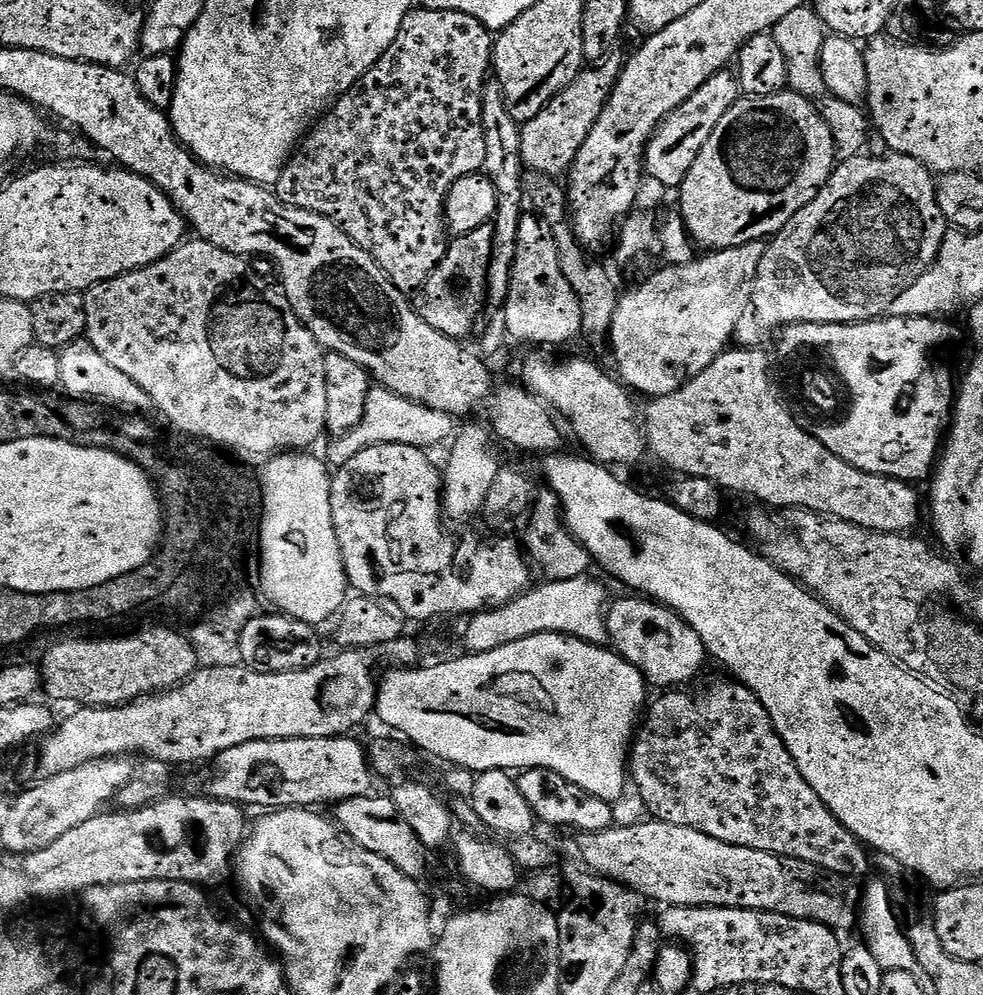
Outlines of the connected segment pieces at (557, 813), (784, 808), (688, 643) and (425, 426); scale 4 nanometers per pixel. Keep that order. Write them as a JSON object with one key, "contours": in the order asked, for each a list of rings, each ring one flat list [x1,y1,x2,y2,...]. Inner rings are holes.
{"contours":[[[545,768,525,769,518,777,517,784,520,793,528,802,535,819,539,823,550,826,562,826,564,828,577,828,580,834,595,834,604,832,613,827,615,823,613,805,581,787,570,783,568,779,562,778,556,771],[521,776,521,777,520,777]],[[735,679,712,680,709,684,704,684,701,688,688,686,683,690,668,690,656,701,647,705,642,716,642,723,634,736,634,743,630,749,630,776,634,781,634,788,640,791,640,800,648,807,648,816,653,820,660,820,666,823,673,823,677,826,688,826,693,830,702,831,710,838,716,838,720,842,729,843,730,846,749,847,752,850,768,851,770,854,782,855,786,858,801,859,802,862,812,863,818,868,832,874,834,877,846,878,846,876,864,876,868,872,869,849,861,842,856,835,848,829,827,806,814,794,810,782,802,778,790,750,782,742,766,706,762,706,760,699,750,691,745,684,737,682]],[[628,594,625,600,616,600,613,604,611,601,607,605,606,619,611,647,623,660,633,664,649,685,657,684,660,690,691,685,704,663,709,663,708,649,696,631,677,612,654,600]],[[376,386,368,393,366,414,360,425,331,441,332,449,329,450,327,459,333,465,339,466,350,458,354,458,354,454,379,444,409,444,415,448,432,450,435,444,453,439,454,427,452,428,452,424,454,424,453,417,449,416,447,412,430,410,425,404,415,404,413,400,402,398,386,387]]]}

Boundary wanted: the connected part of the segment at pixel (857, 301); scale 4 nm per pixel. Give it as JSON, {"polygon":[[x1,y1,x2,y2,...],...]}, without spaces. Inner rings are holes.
{"polygon":[[865,154,839,161,832,169,831,178,824,183,823,190,807,206,798,210,798,214,794,214,794,218,790,218,790,222,786,222,786,226,777,236,771,237,767,241,762,254,762,262,758,262,758,274,751,287,750,319,736,327,735,339,741,345,763,345,764,335,767,332,779,333,789,324,864,324,868,320,879,320,892,308,894,298,898,298,898,294,902,294,902,290,914,286,914,282,918,282,918,278,922,278,922,274,926,274,928,267,936,263,940,248,944,245,944,235,950,230,948,221,944,219,942,210,936,204,937,177,928,165,918,162,914,158,899,154,887,155]]}

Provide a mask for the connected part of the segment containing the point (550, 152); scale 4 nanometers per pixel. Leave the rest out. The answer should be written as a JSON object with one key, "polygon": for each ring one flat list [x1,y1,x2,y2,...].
{"polygon":[[605,59,599,66,585,67,566,90,558,93,537,116,523,124,520,129,521,158,525,169,532,171,533,168,544,178,560,178,571,169,578,158,578,150,582,150,582,142,590,138,590,130,594,130,594,122,598,122,620,76,621,61,612,59]]}

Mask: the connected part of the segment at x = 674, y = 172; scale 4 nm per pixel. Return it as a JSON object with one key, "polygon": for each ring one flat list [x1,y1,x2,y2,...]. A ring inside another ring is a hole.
{"polygon":[[725,70,714,74,705,84,698,86,698,90,694,90,694,94,682,106,678,106,678,110,674,110,665,118,652,136,646,153,646,172,662,187,679,189,686,174,690,174,690,166,698,158,702,146,706,146,710,134,714,134,714,126,718,126,722,114,726,114,726,110,730,110,736,104,738,80,730,73,731,71]]}

